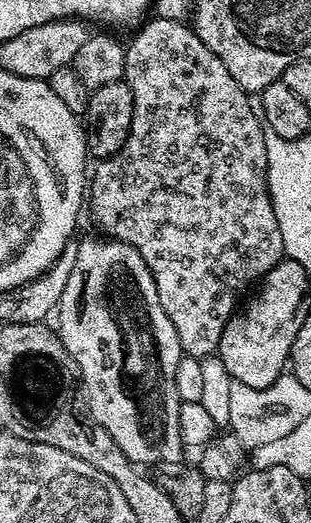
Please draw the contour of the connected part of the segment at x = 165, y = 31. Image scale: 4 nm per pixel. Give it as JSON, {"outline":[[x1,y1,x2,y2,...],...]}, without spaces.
{"outline":[[154,16,152,19,146,20,144,24,136,30,137,33,125,45,125,76,124,81,127,87,131,87,131,99,133,100,133,114,131,115,131,131,127,135,127,139,123,143,123,147,119,151,115,151,115,155,98,160,96,162,97,170,92,170,91,184,87,189,87,209,93,212,93,221,98,225,100,232,106,238,122,241,131,247,135,247,135,251,139,251,139,255,143,255,143,263,147,263,147,267,151,271,151,275,155,279,155,291,159,291,159,303,163,303,163,311,167,311,167,319,171,319,171,323,175,327,175,335,179,335,179,343,181,344,182,354,186,357,199,357,202,359,211,358,216,354,219,347,219,339,223,335,223,327,229,322,229,318,233,316,238,308,237,296,244,291,248,285,256,286,261,278,267,275,267,271,271,271,271,267,275,267,275,263,279,263,285,257,285,248,283,247,283,235,279,235,279,219,275,219,275,211,273,204,269,198,269,180,267,179,267,147,265,146,266,126,263,124,262,118,259,116,258,110,251,102,250,94,246,93,243,87,239,87,239,83,235,83,235,79,231,79,231,71,227,71,227,67,223,67,223,63,219,59,219,55,215,55,215,51,211,51,203,43,203,39,199,39,199,35,186,24,185,21,172,21,171,19,163,19]]}

